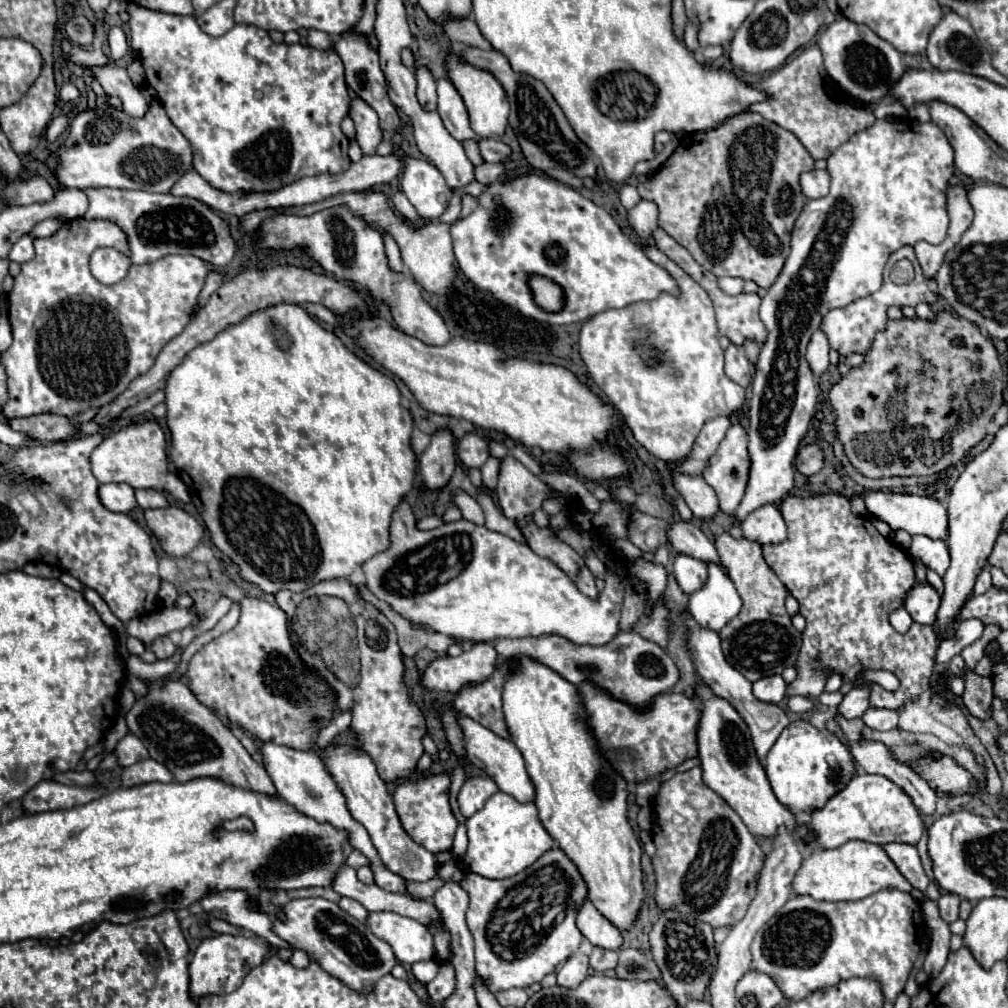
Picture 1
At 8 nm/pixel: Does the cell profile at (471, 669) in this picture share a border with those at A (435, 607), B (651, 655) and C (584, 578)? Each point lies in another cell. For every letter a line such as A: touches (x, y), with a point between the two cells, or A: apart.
A: touches (483, 641)
B: touches (496, 650)
C: apart

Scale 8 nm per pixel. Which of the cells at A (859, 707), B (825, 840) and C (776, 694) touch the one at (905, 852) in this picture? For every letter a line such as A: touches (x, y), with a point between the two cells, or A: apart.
A: apart
B: touches (900, 842)
C: apart

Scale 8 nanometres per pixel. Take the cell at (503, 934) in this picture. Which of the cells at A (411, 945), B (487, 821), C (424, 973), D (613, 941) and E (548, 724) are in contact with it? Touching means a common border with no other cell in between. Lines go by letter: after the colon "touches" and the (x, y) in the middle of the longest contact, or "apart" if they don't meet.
A: apart
B: touches (511, 875)
C: apart
D: touches (575, 919)
E: touches (575, 866)

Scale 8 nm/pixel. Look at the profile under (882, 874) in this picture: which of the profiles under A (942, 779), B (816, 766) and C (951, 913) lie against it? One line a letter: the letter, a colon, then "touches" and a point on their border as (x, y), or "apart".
A: apart
B: apart
C: apart

